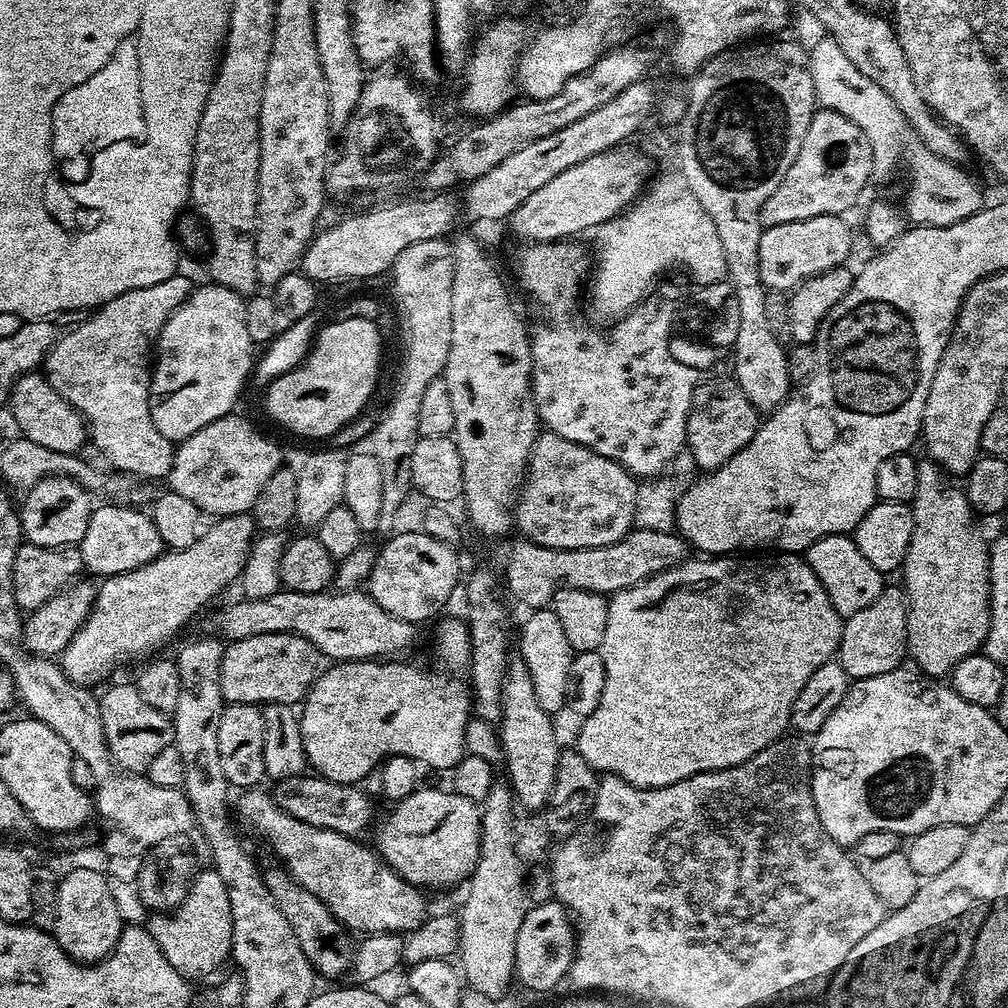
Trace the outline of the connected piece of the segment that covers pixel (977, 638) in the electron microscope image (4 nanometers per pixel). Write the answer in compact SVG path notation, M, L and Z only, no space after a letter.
M924 458L919 461L918 486L910 501L916 525L902 565L902 587L908 600L908 656L916 659L915 667L929 678L947 677L954 666L962 662L962 658L981 651L992 617L992 583L988 561L990 544L987 539L984 541L976 525L977 513L972 511L963 487L955 488L951 482L944 469L932 460Z

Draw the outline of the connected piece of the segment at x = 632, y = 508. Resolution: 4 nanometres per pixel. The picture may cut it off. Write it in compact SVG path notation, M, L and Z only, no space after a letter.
M547 430L541 431L532 447L528 471L514 505L514 524L519 535L535 544L556 548L559 552L610 546L631 532L636 523L637 477L616 460Z

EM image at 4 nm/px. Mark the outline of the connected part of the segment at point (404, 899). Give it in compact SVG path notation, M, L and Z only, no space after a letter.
M248 790L243 793L240 800L240 816L249 820L260 831L260 836L276 851L276 856L281 865L288 869L288 873L300 883L310 894L314 894L324 905L340 919L341 924L349 929L361 928L361 933L374 932L399 932L410 934L418 925L424 923L424 896L415 884L408 884L394 869L384 863L380 853L375 847L368 848L359 839L343 836L334 830L322 830L318 826L310 826L298 818L283 812L275 799L261 790Z

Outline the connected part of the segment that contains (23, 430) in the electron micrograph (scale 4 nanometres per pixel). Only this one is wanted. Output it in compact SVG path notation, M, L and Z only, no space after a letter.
M39 371L18 377L8 396L7 407L12 408L12 420L20 427L19 435L30 442L38 442L38 446L46 446L46 450L76 454L81 451L84 440L86 444L84 417L60 397L58 390L50 386L48 377Z

